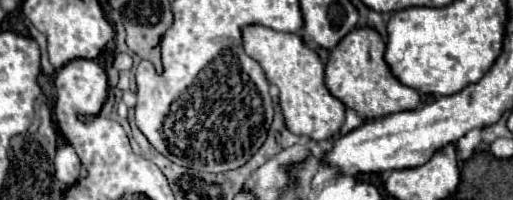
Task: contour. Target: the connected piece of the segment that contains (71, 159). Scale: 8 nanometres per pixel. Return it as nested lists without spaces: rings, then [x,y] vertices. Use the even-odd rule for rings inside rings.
[[[63,145],[55,155],[55,171],[61,183],[75,183],[81,175],[81,161],[71,145]]]

